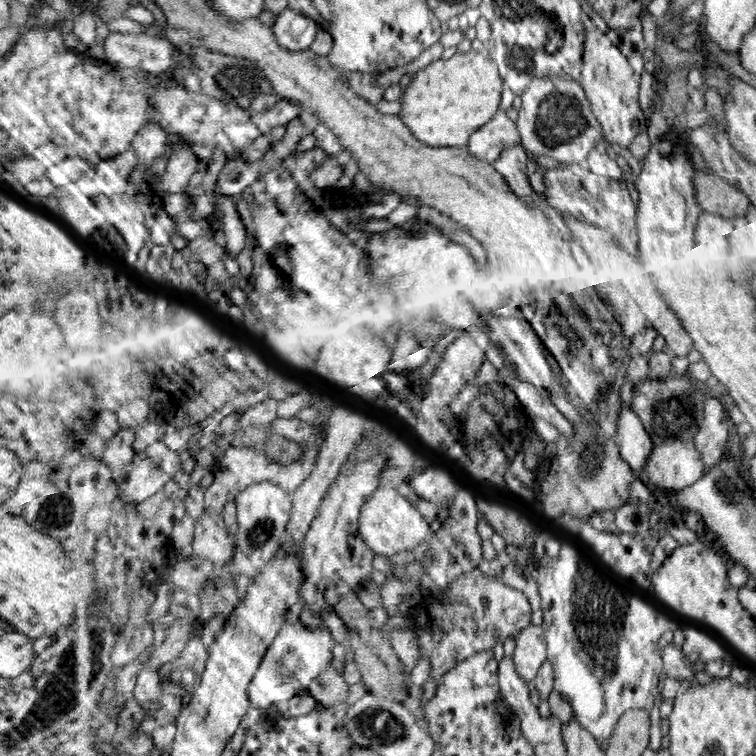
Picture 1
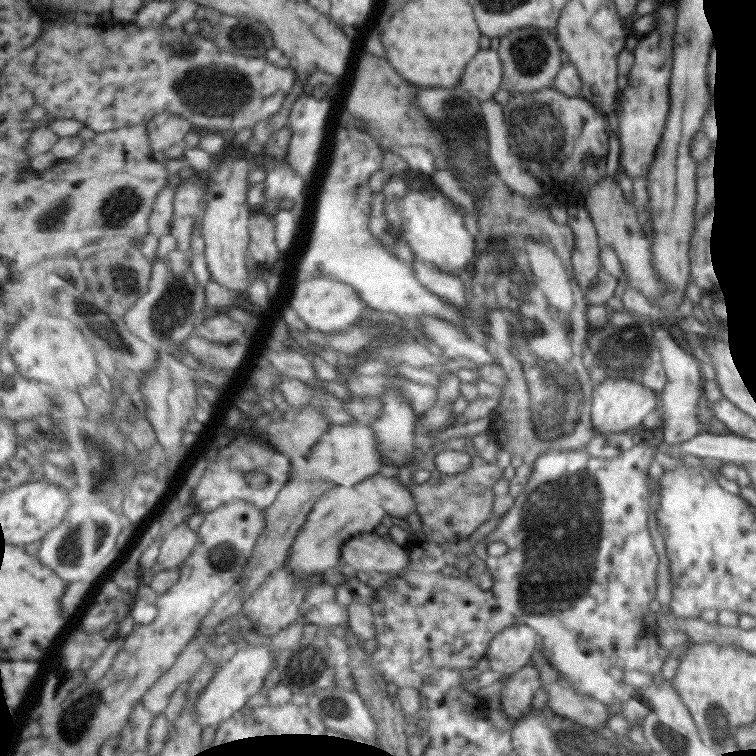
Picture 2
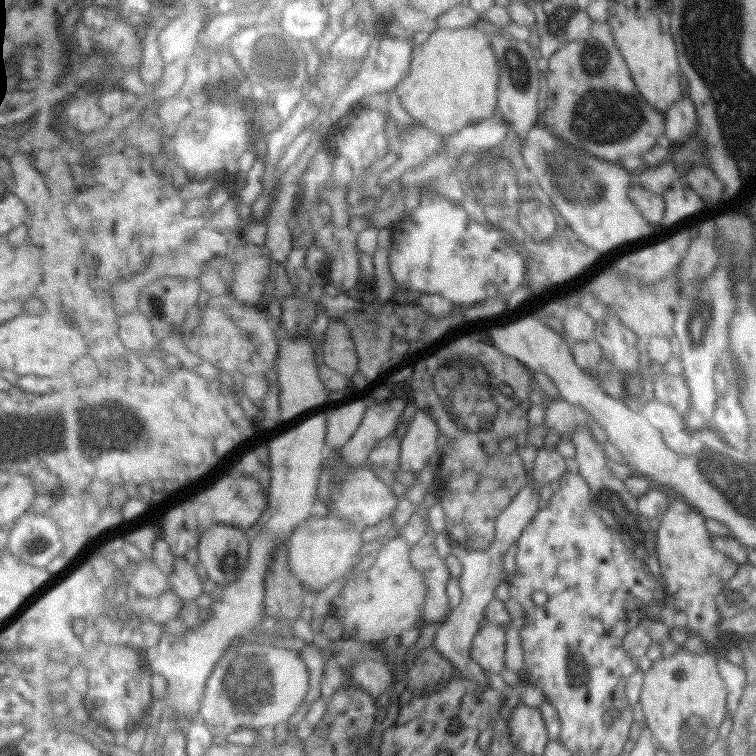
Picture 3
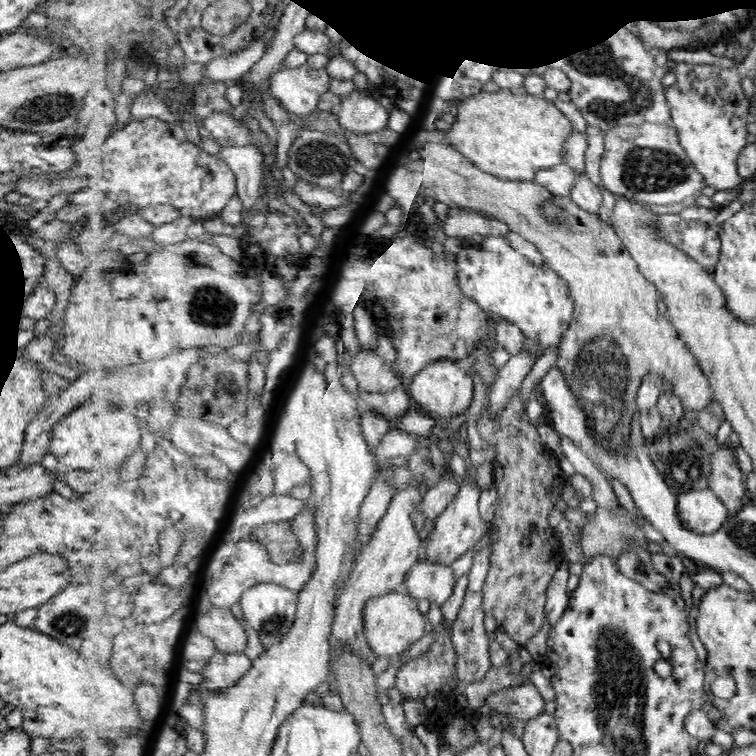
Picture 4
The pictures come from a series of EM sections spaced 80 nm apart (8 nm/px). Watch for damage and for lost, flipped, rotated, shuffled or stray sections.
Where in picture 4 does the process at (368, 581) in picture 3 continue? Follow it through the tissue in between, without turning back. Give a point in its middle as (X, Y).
(424, 677)

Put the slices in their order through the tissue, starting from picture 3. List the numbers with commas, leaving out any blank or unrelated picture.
3, 4, 1, 2

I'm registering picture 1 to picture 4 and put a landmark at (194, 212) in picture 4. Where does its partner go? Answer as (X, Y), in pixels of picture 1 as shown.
(93, 145)

